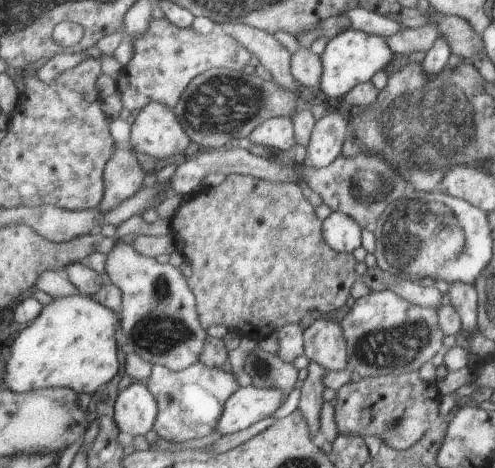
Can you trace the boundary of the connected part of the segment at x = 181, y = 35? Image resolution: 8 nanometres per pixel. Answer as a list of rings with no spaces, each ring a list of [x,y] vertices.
[[[164,17],[152,19],[148,30],[132,39],[134,54],[126,67],[122,67],[117,79],[117,91],[123,108],[132,114],[142,110],[150,102],[160,102],[174,109],[184,90],[196,76],[212,68],[243,71],[251,55],[232,36],[223,33],[197,34],[192,27],[178,28]]]

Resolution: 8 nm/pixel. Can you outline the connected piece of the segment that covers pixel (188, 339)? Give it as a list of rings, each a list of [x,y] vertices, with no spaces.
[[[126,242],[115,244],[107,256],[104,275],[121,292],[122,310],[118,316],[129,351],[153,366],[166,366],[172,371],[184,371],[199,362],[209,336],[200,324],[196,298],[181,270],[138,254]]]

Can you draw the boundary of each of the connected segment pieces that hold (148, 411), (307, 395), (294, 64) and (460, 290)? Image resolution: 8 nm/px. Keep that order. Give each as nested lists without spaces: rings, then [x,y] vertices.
[[[133,381],[117,394],[112,412],[120,431],[136,437],[145,436],[153,429],[159,411],[156,398],[148,390],[146,382]]]
[[[313,361],[308,364],[307,369],[308,376],[299,385],[301,395],[297,409],[302,412],[307,421],[310,436],[314,437],[320,432],[320,414],[324,406],[323,391],[325,389],[322,376],[324,376],[325,369]]]
[[[300,47],[295,54],[291,54],[290,72],[300,86],[320,86],[322,78],[322,64],[320,56],[314,54],[310,49]]]
[[[462,281],[450,286],[450,305],[458,312],[461,319],[461,330],[465,336],[478,330],[478,294],[474,286]]]

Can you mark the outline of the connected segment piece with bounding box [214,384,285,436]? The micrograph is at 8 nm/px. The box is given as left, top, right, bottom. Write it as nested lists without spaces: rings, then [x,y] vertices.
[[[239,387],[224,404],[215,431],[224,435],[245,430],[264,418],[271,417],[285,403],[278,388]]]

